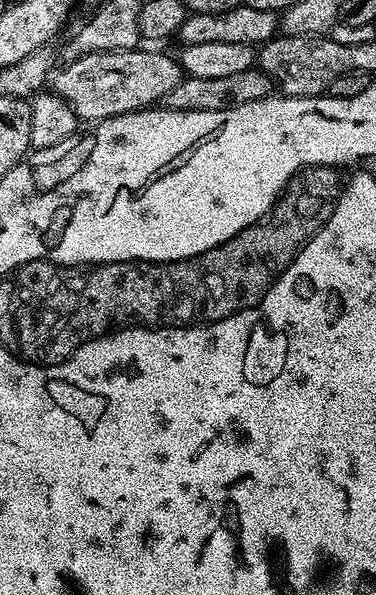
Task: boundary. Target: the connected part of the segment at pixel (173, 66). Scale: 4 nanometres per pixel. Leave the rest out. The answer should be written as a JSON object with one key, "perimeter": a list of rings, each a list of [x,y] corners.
{"perimeter":[[[102,51],[89,53],[79,59],[70,60],[67,67],[60,66],[54,72],[49,87],[54,94],[62,97],[80,120],[98,121],[124,115],[130,111],[141,111],[162,104],[185,72],[179,66],[178,58],[162,55],[159,51]]]}

